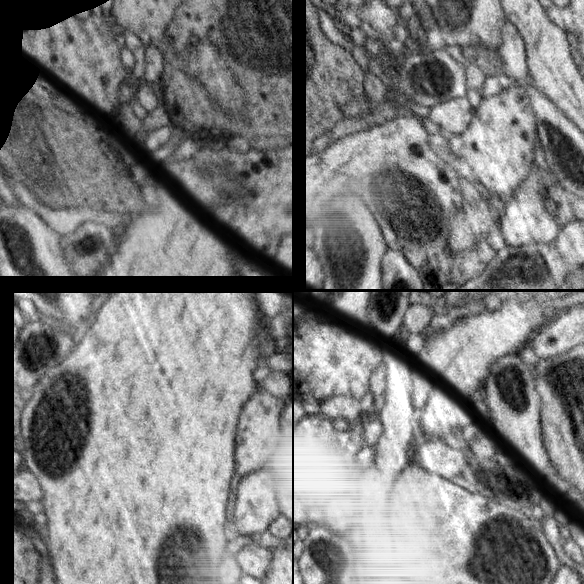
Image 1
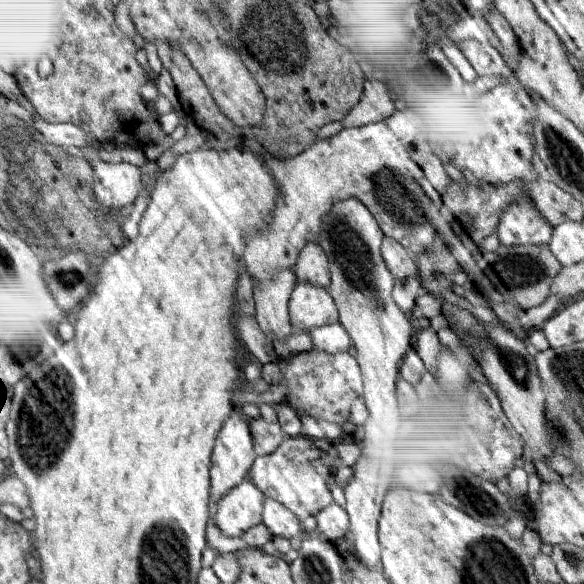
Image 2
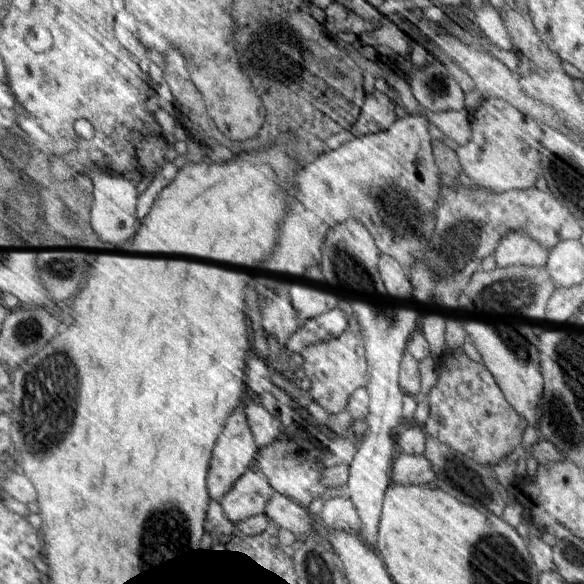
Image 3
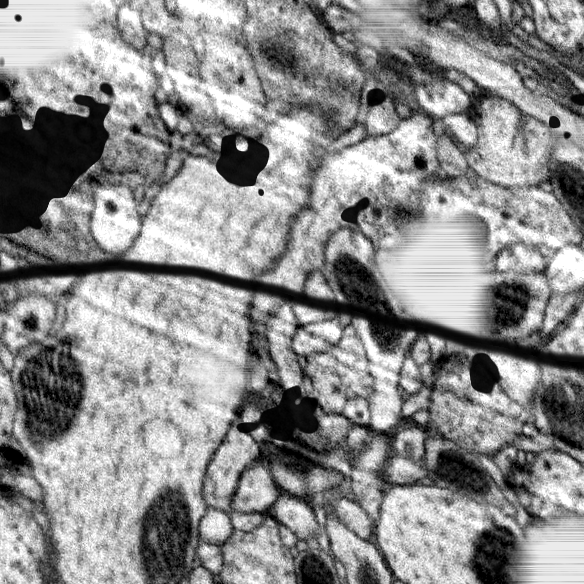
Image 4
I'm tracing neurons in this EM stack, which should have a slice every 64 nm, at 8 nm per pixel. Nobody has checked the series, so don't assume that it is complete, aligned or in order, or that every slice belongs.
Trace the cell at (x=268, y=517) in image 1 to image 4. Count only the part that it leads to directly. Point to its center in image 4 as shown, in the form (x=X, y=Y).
(x=254, y=494)

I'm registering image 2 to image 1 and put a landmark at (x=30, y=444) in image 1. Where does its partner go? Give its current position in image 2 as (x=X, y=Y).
(x=13, y=448)

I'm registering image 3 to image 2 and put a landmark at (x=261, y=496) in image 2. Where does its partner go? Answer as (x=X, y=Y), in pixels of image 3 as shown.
(x=262, y=487)

